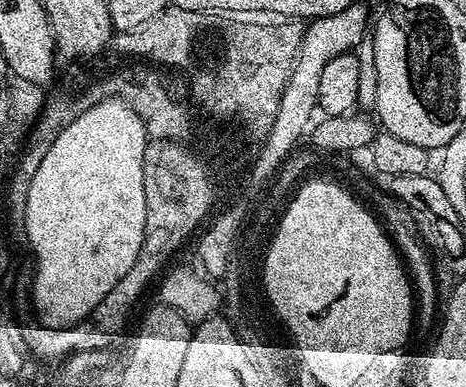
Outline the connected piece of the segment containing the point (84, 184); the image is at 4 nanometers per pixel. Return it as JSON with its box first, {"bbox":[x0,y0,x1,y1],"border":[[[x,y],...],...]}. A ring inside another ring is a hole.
{"bbox":[23,99,147,327],"border":[[[106,99],[79,115],[55,139],[39,163],[27,191],[23,228],[29,236],[37,265],[32,304],[40,320],[52,327],[72,327],[84,322],[98,303],[127,275],[145,238],[147,199],[143,191],[143,123],[119,99]]]}

